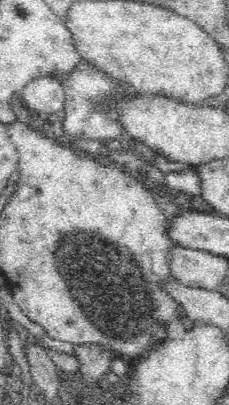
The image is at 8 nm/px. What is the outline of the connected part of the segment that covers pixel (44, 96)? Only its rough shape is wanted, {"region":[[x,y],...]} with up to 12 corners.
{"region":[[43,76],[20,95],[27,108],[47,114],[63,110],[62,82]]}

